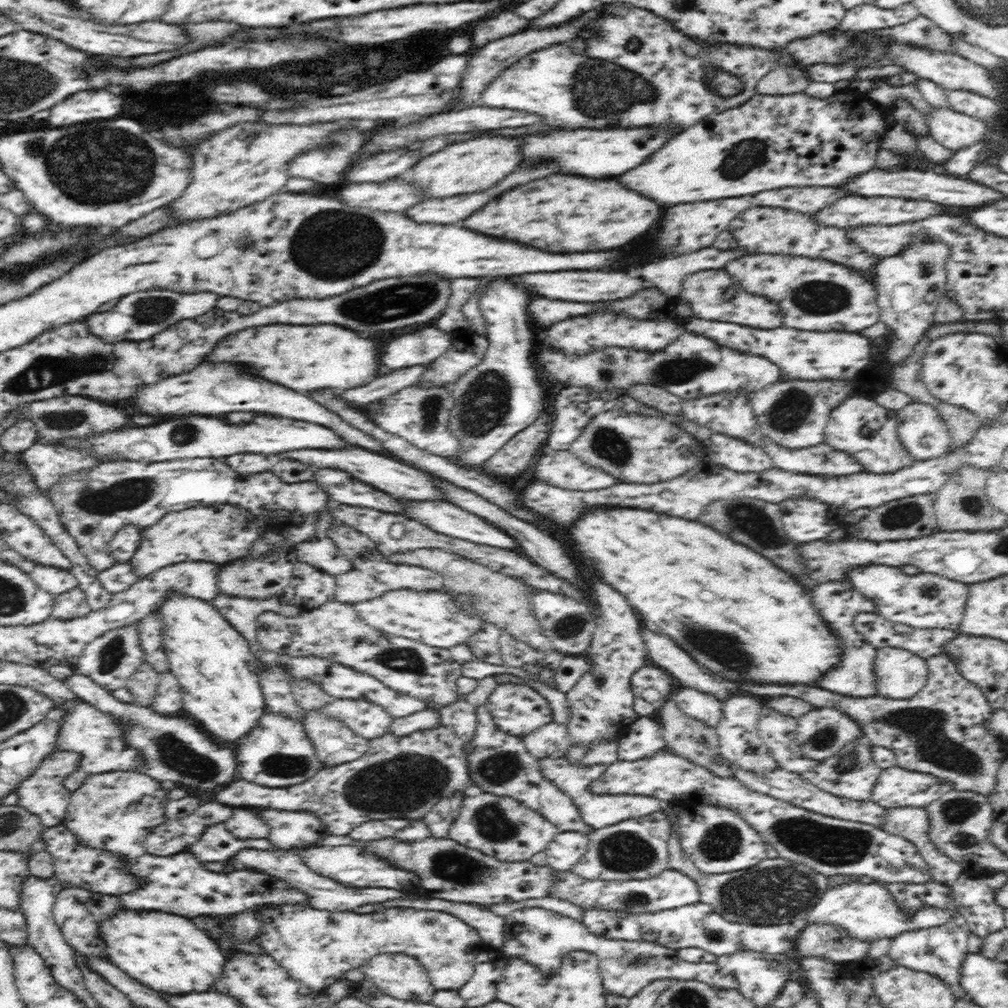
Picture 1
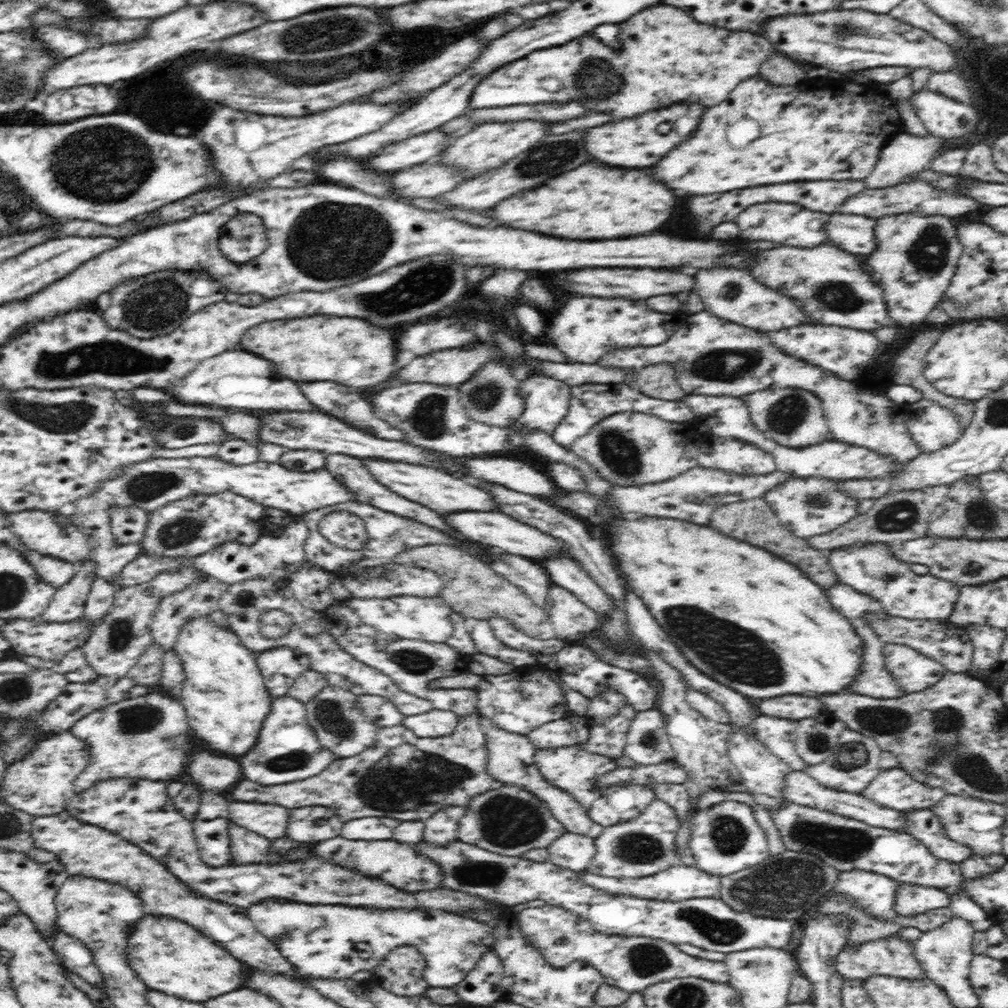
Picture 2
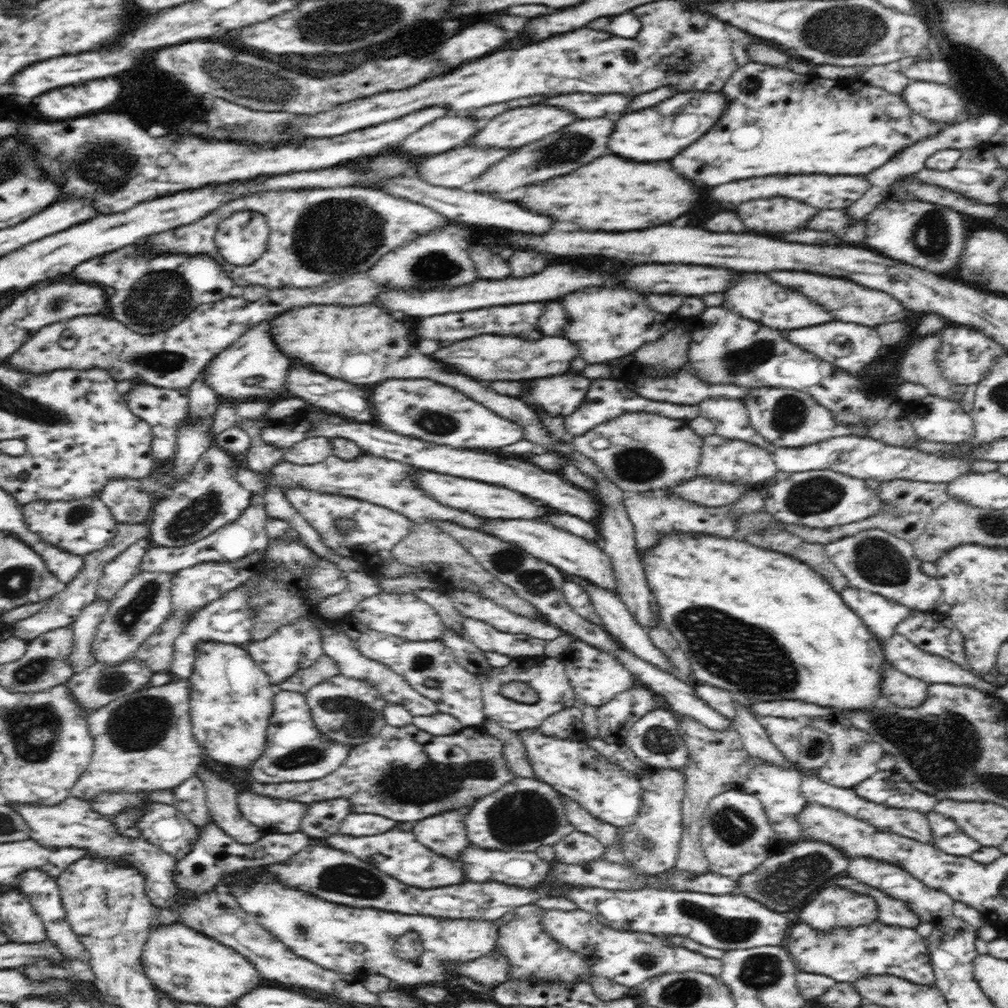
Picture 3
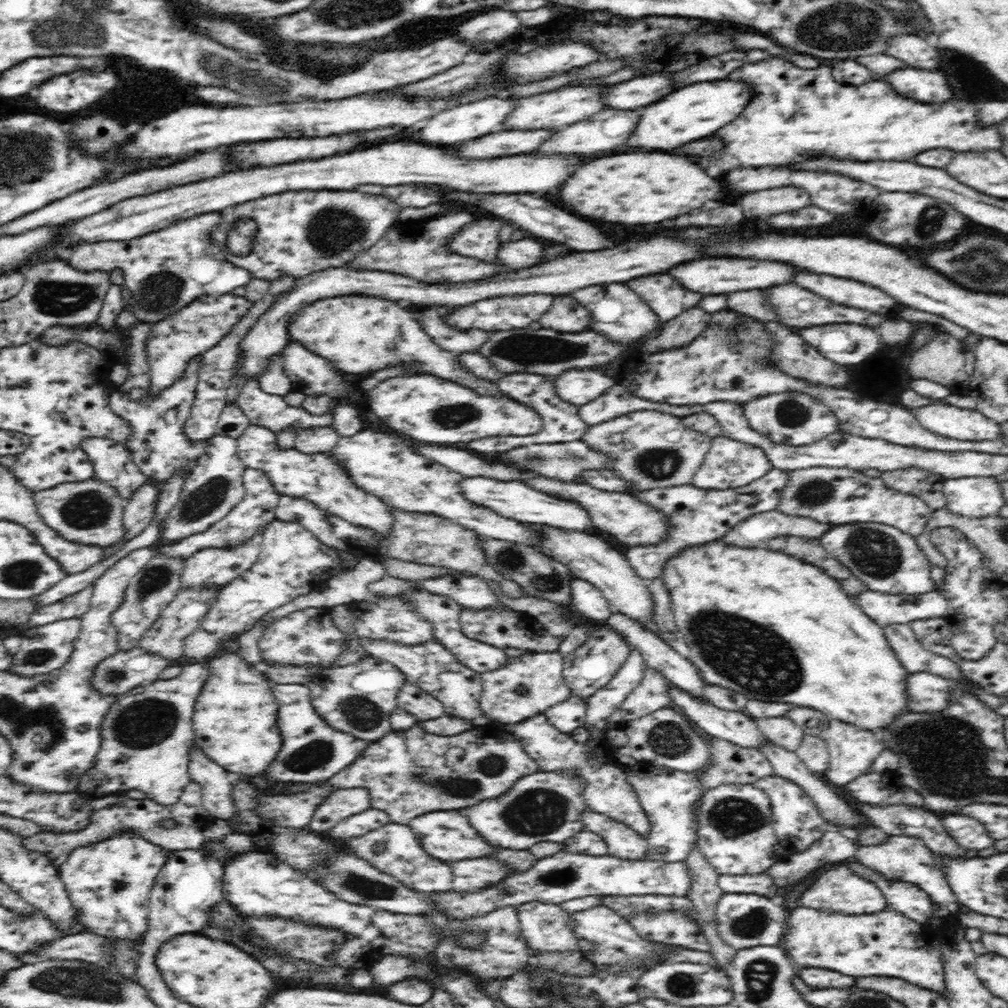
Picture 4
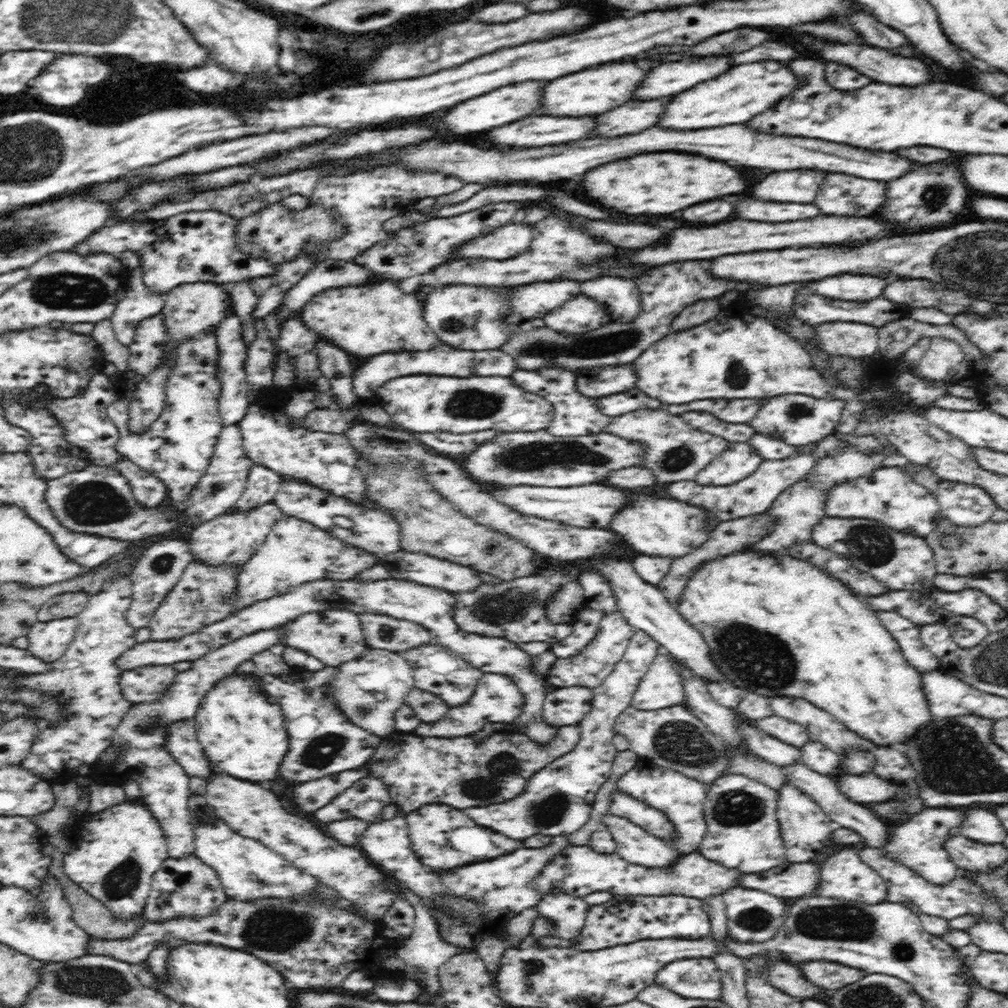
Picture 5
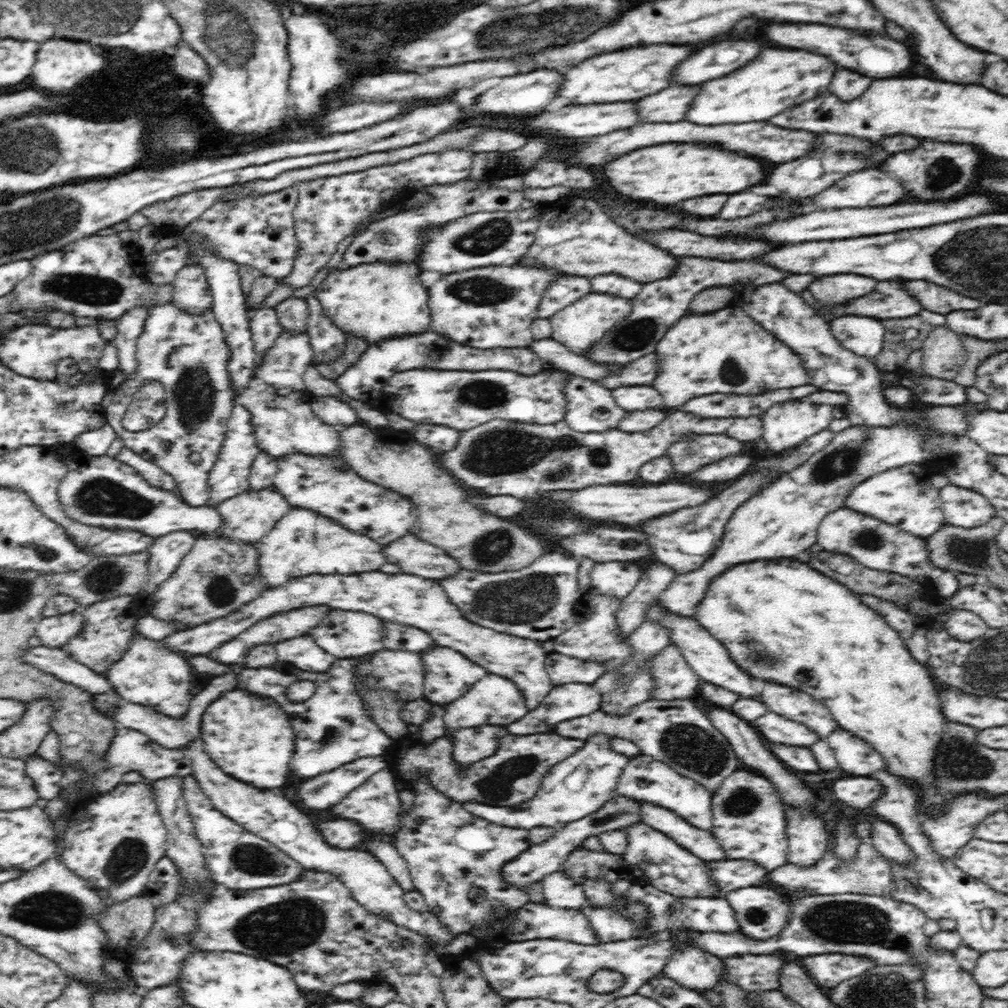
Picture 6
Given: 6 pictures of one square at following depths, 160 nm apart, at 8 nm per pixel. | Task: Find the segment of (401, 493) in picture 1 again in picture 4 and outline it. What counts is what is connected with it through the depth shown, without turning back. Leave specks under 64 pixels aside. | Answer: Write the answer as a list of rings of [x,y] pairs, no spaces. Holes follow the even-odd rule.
[[[466,478],[460,486],[462,496],[478,506],[486,506],[494,510],[500,516],[526,522],[526,524],[546,524],[554,528],[564,530],[590,530],[590,516],[574,502],[566,502],[554,496],[546,496],[542,492],[532,490],[530,486],[524,486],[520,482],[498,482],[498,480],[486,480],[486,478]]]

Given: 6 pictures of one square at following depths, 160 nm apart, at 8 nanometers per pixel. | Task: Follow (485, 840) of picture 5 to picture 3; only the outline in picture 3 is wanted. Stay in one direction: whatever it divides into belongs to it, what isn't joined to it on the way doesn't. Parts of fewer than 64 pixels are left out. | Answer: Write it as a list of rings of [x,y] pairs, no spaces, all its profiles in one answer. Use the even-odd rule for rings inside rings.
[[[458,810],[416,822],[414,824],[416,840],[442,856],[460,854],[466,846],[470,846],[470,842],[466,840],[466,828],[462,820],[464,816]]]

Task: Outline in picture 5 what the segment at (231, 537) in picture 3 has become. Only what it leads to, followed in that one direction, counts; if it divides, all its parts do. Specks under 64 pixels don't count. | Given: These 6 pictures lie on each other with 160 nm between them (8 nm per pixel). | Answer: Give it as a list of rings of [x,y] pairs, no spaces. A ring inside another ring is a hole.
[[[258,464],[254,465],[249,470],[246,488],[233,508],[239,512],[246,512],[266,502],[273,502],[276,493],[280,490],[280,482],[282,478],[273,470]]]

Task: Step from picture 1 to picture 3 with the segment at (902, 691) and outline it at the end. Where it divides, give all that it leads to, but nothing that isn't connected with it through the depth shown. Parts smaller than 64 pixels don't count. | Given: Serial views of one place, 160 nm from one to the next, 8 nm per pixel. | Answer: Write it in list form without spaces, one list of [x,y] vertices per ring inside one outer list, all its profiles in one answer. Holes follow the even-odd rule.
[[[894,634],[888,641],[883,642],[883,650],[886,660],[890,662],[890,666],[894,666],[896,670],[904,672],[904,674],[911,678],[922,680],[922,683],[928,683],[928,685],[952,684],[958,686],[972,686],[977,690],[982,690],[991,695],[994,695],[999,690],[993,683],[976,677],[971,671],[962,669],[961,666],[954,664],[951,660],[937,655],[934,656],[921,650],[902,635]]]

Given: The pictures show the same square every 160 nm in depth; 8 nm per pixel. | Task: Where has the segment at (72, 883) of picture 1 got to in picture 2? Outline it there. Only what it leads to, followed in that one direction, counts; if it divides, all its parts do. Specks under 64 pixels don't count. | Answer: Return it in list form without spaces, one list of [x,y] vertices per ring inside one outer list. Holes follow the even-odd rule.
[[[66,810],[54,816],[34,816],[31,825],[34,846],[56,854],[56,859],[61,860],[69,876],[79,874],[86,878],[125,886],[148,906],[146,912],[172,916],[198,928],[200,932],[204,932],[218,944],[222,944],[222,948],[226,948],[234,958],[246,962],[252,968],[298,978],[294,968],[288,964],[288,960],[280,956],[274,942],[270,942],[268,937],[254,928],[254,923],[246,910],[234,908],[233,904],[200,897],[198,892],[192,891],[178,880],[178,877],[159,860],[144,852],[139,846],[124,840],[119,834],[112,834],[109,830],[91,824],[84,824]]]

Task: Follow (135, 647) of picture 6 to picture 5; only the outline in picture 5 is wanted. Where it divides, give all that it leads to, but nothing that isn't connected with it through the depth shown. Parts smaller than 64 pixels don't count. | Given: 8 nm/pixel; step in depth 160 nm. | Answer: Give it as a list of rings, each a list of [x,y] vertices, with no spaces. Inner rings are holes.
[[[172,664],[142,666],[126,670],[119,677],[119,686],[126,700],[131,703],[157,701],[177,678],[179,672]]]

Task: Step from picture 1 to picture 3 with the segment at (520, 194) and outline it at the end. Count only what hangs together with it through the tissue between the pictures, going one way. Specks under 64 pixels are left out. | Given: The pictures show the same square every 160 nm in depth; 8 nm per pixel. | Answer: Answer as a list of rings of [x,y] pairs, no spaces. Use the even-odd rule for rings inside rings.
[[[608,154],[566,176],[546,180],[542,186],[528,186],[526,194],[516,202],[556,222],[572,222],[580,230],[628,232],[676,220],[690,210],[698,196],[700,190],[690,180],[674,174],[670,162],[636,164]]]

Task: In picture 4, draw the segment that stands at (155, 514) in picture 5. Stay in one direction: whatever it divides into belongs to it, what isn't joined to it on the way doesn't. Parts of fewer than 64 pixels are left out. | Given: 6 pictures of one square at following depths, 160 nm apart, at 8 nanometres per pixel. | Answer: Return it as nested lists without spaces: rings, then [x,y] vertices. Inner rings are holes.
[[[95,476],[86,481],[64,482],[48,490],[36,491],[34,502],[46,526],[70,542],[110,547],[124,536],[123,512],[128,500],[118,496],[115,488]]]

